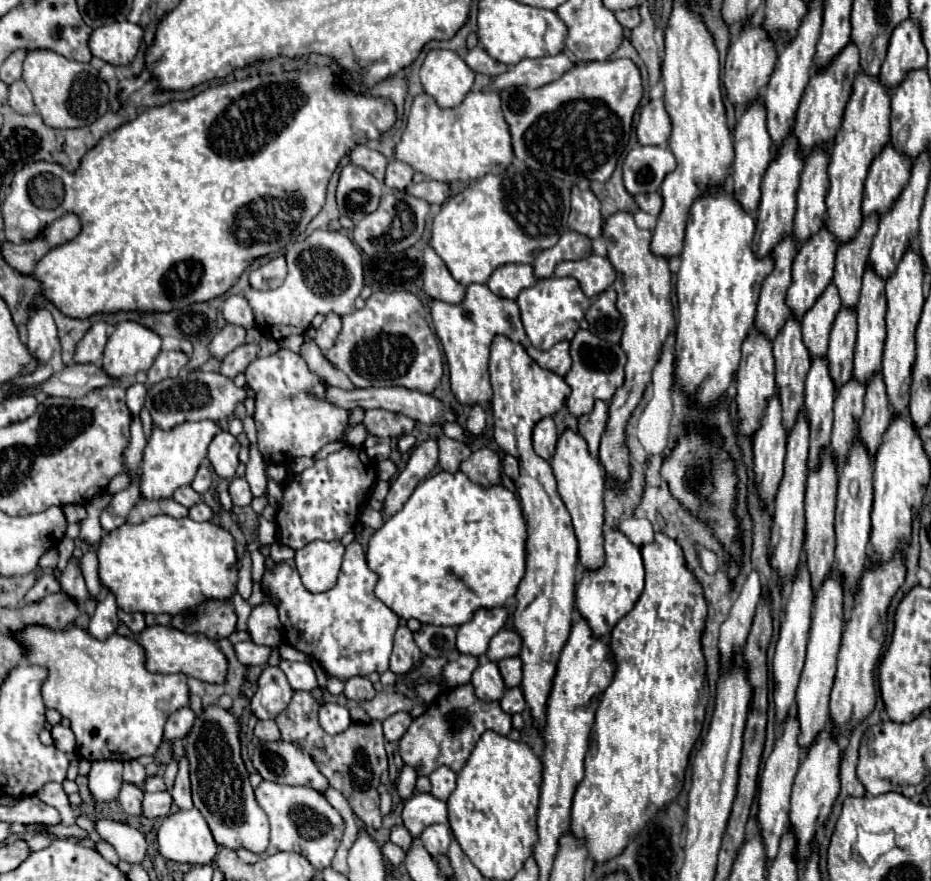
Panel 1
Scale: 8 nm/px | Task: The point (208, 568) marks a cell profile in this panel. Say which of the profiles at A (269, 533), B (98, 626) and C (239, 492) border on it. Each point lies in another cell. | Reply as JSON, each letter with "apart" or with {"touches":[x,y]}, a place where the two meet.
{"A":"apart","B":{"touches":[115,599]},"C":"apart"}

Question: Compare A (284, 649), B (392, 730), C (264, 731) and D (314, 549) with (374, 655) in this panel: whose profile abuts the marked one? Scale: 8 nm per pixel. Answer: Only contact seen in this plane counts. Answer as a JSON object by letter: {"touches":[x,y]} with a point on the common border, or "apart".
{"A":{"touches":[298,650]},"B":"apart","C":"apart","D":{"touches":[325,590]}}

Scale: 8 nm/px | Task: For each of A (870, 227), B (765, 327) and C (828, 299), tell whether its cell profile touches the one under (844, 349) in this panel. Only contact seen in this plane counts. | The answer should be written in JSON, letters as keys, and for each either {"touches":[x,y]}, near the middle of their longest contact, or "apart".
{"A":{"touches":[848,308]},"B":"apart","C":{"touches":[830,331]}}

